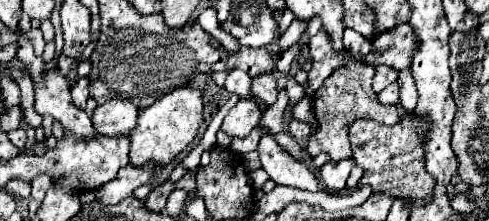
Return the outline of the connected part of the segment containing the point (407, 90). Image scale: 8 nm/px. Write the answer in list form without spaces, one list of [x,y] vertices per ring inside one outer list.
[[[410,69],[399,72],[399,101],[405,111],[413,111],[417,105],[417,89]]]

